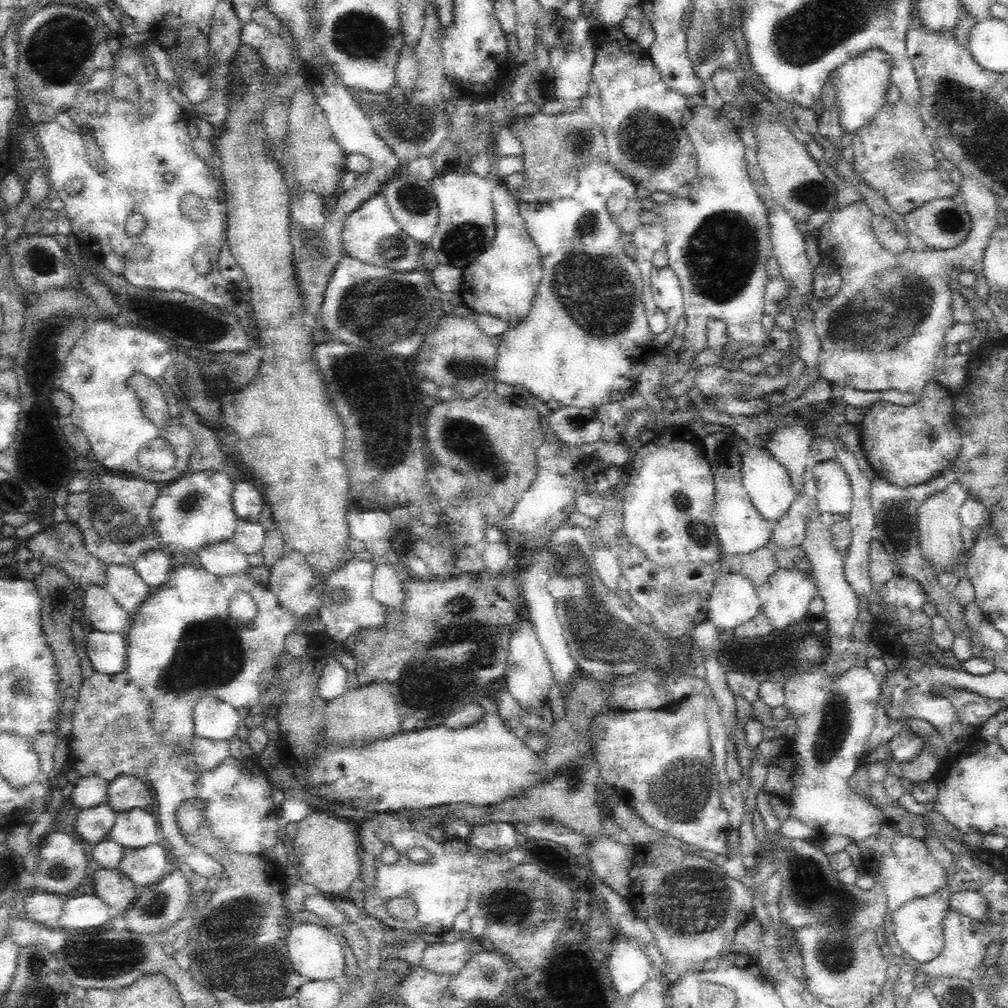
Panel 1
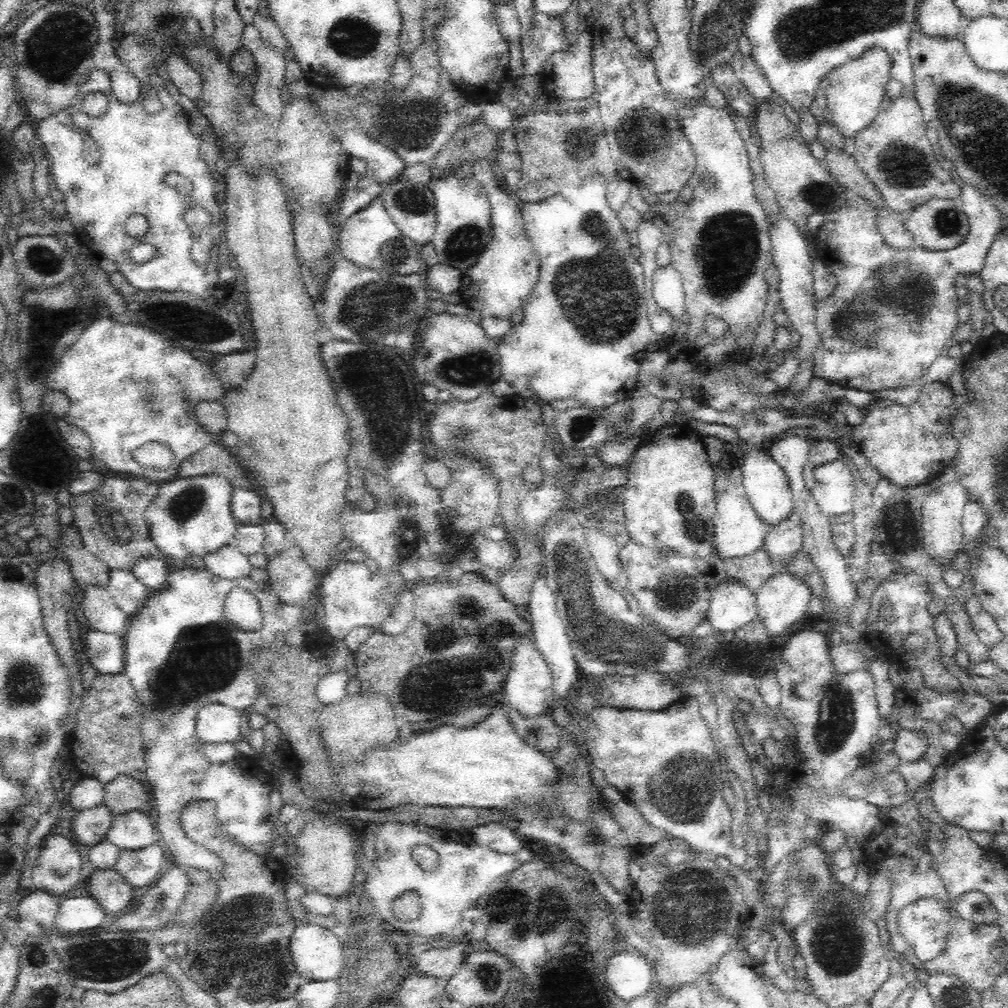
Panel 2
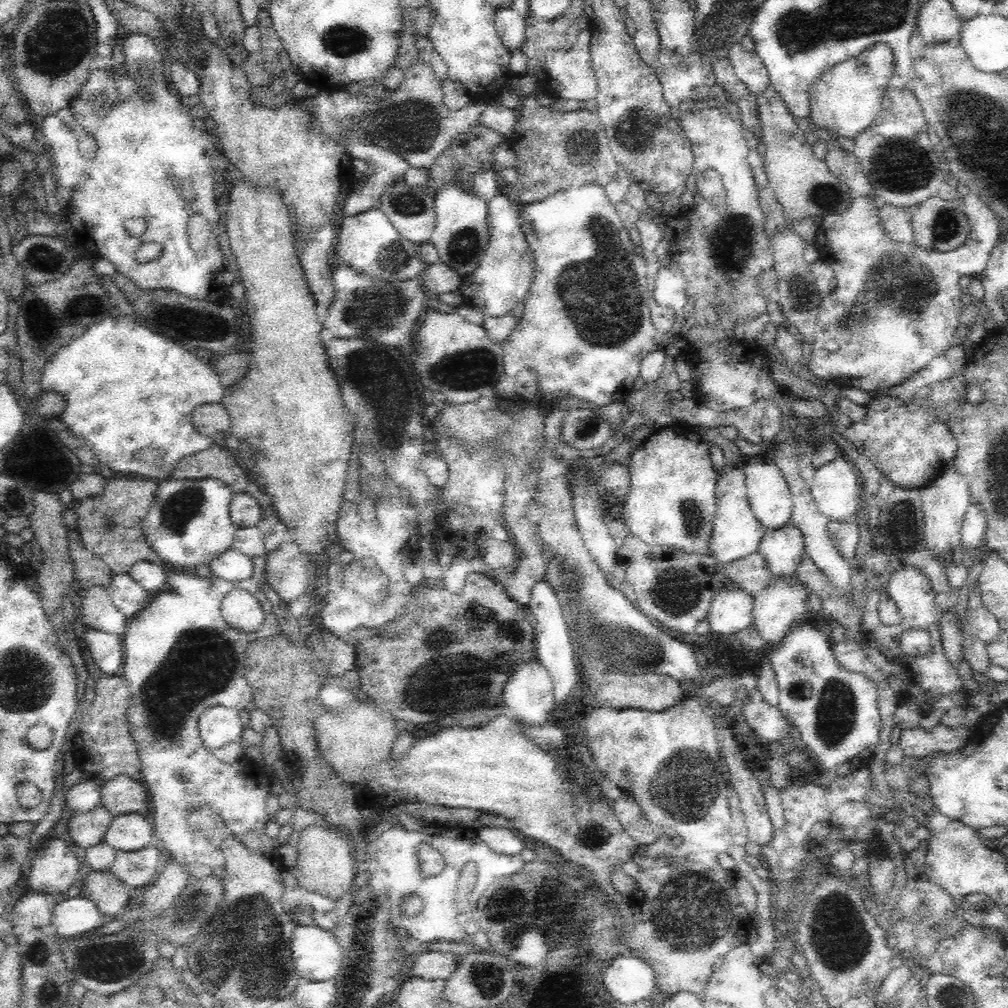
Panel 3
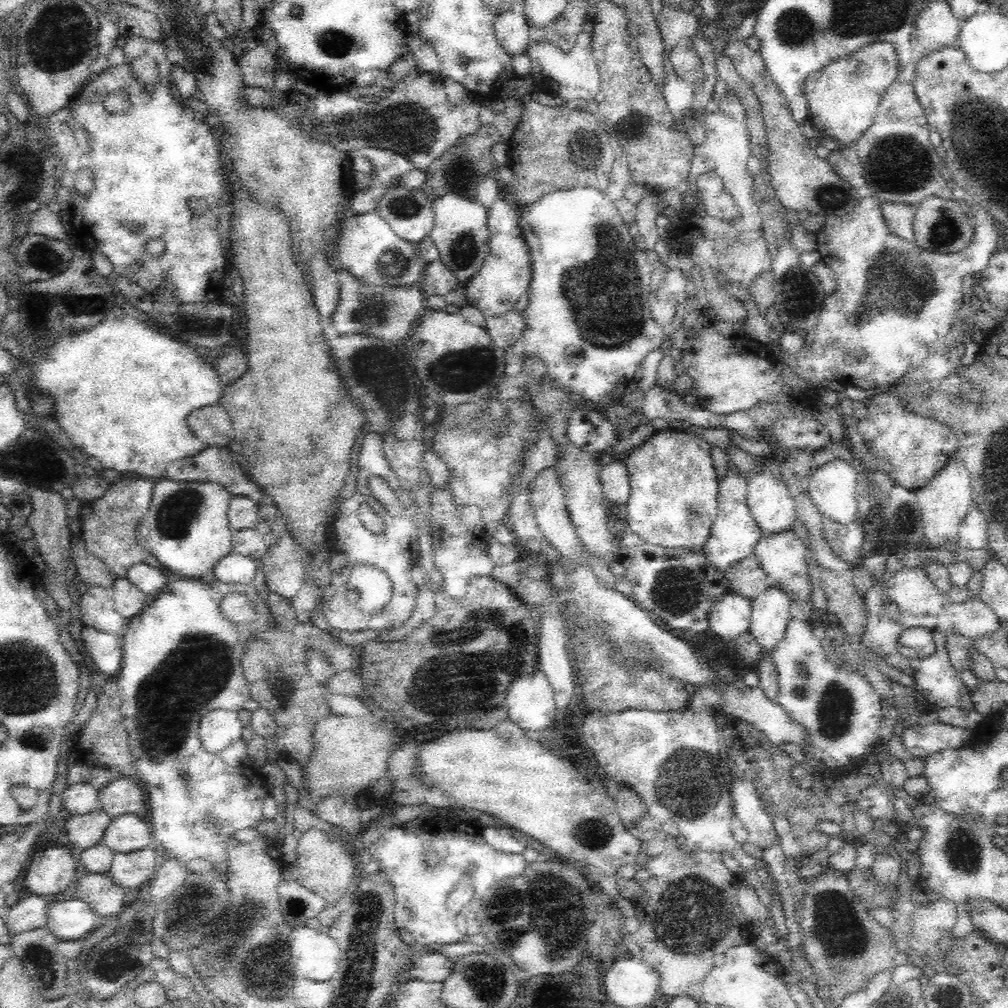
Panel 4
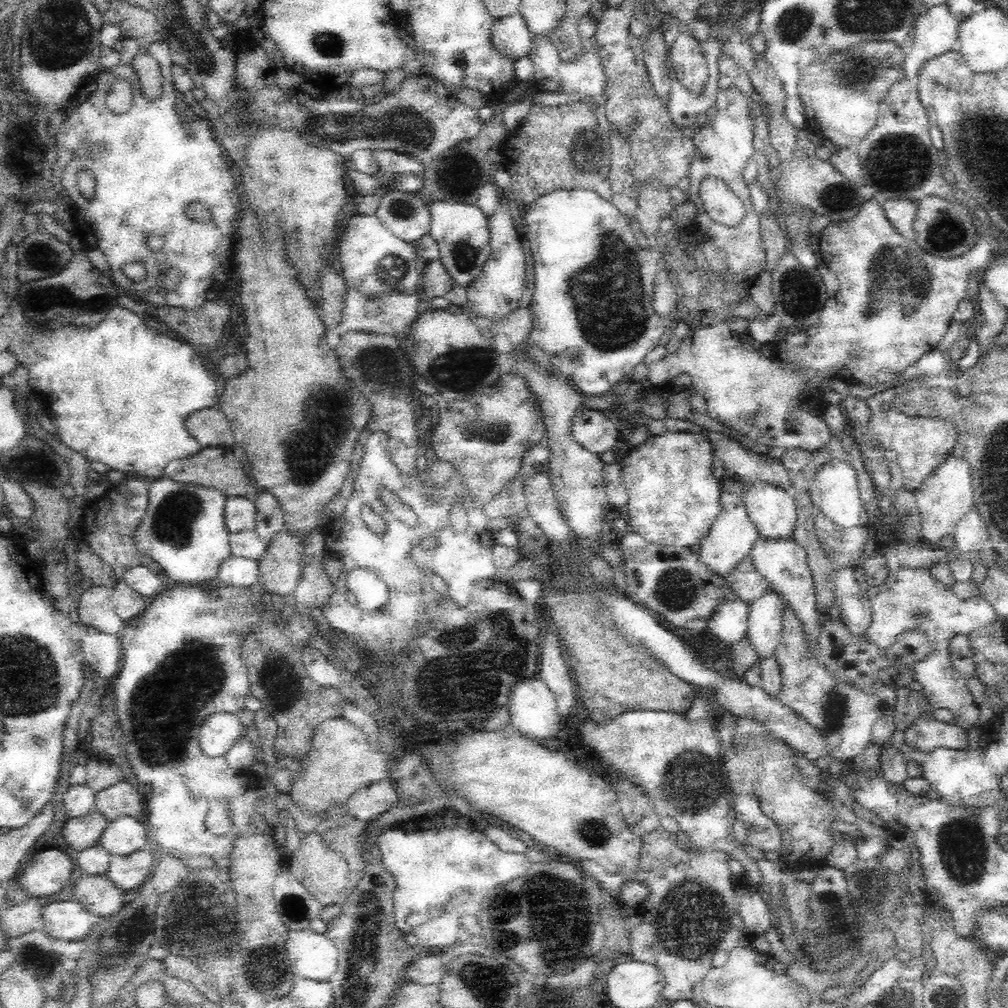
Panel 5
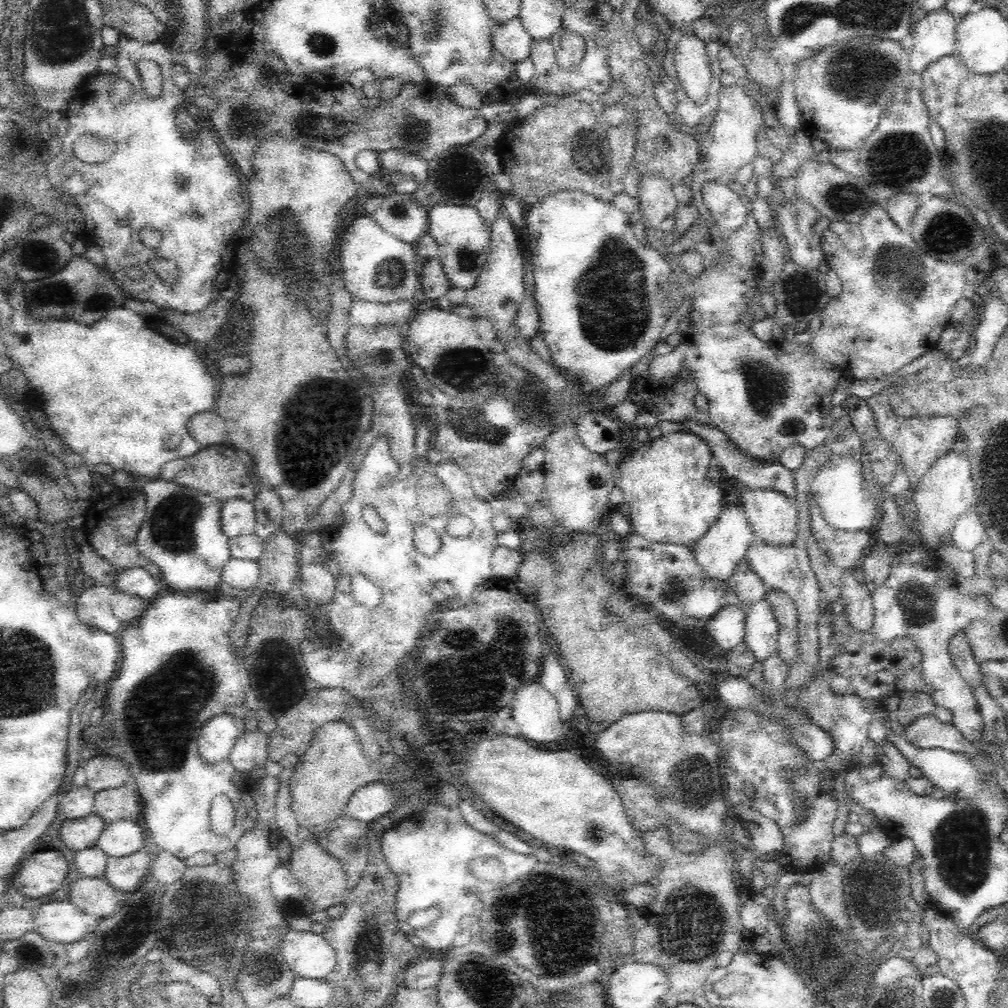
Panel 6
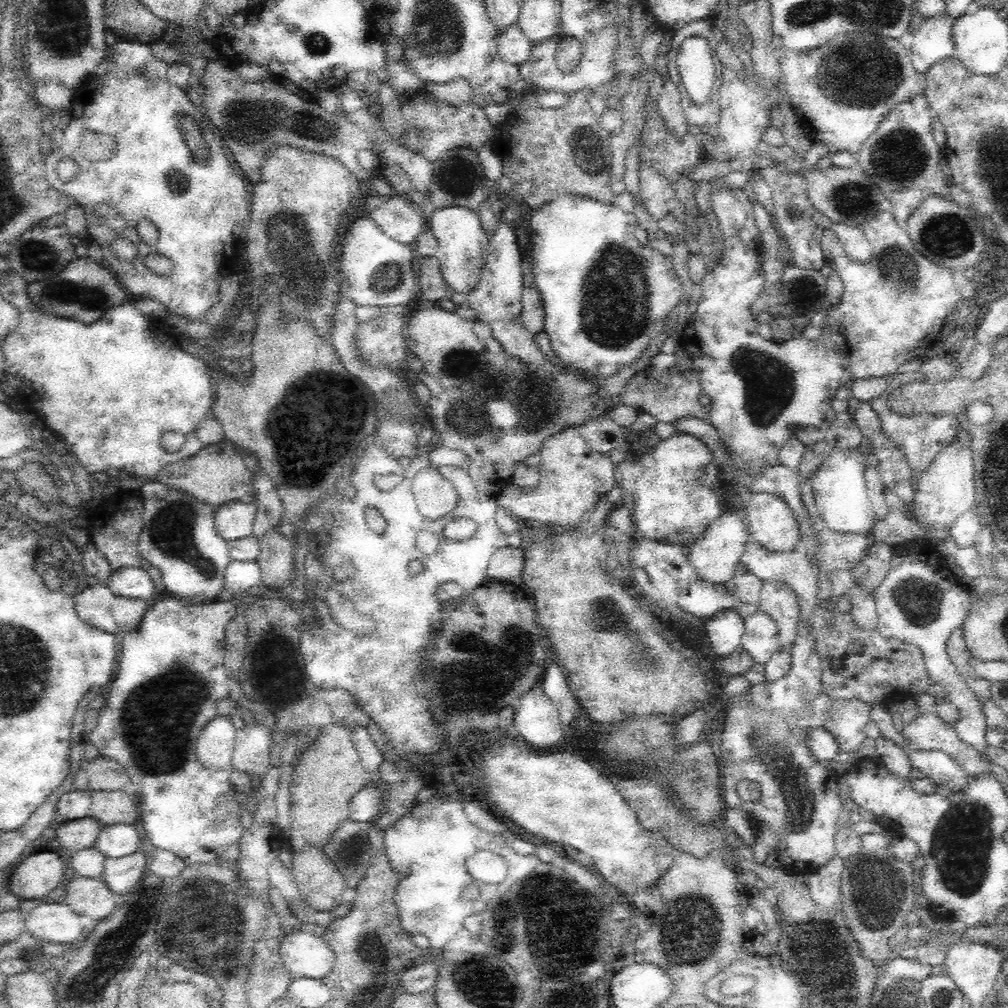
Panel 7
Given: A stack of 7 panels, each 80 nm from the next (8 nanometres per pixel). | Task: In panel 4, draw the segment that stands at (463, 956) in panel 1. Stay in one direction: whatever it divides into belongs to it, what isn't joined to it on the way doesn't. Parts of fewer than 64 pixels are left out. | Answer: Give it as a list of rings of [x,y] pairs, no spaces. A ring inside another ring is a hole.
[[[424,950],[420,951],[410,967],[412,979],[420,982],[443,982],[452,973],[452,962],[438,952],[424,954]]]

